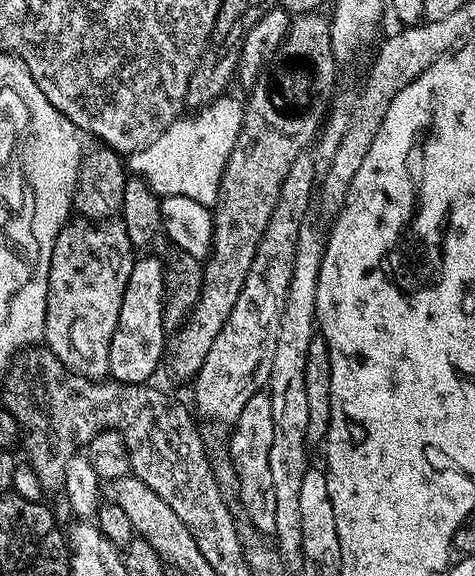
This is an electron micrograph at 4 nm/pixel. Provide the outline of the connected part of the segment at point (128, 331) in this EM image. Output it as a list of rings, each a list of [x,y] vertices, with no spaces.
[[[158,255],[144,256],[135,261],[126,282],[118,326],[110,342],[111,379],[118,384],[146,384],[166,356],[164,331],[164,261]]]

